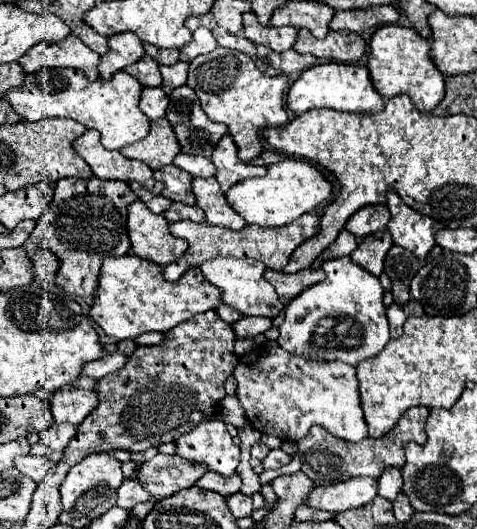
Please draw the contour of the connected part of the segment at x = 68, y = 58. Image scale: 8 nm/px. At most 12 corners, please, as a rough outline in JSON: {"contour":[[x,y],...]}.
{"contour":[[70,34],[40,42],[18,60],[24,72],[78,68],[98,80],[96,52]]}

